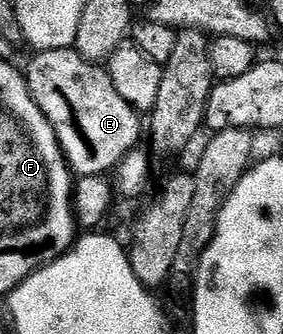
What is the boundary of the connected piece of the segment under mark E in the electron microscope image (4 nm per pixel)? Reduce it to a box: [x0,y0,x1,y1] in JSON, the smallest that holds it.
[25,48,140,175]

